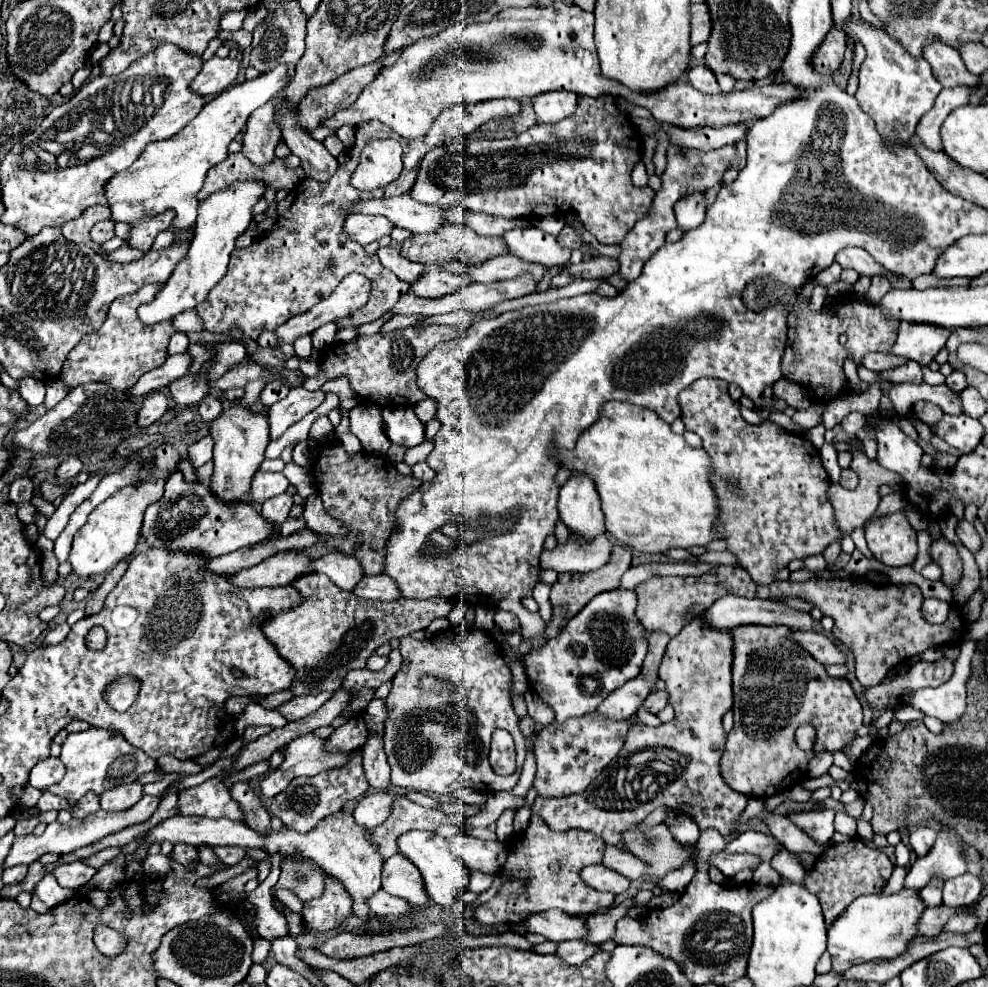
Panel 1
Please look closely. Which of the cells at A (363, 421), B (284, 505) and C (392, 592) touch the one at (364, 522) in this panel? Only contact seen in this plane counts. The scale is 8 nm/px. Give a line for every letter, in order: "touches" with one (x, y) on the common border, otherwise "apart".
A: touches (374, 455)
B: apart
C: touches (373, 574)

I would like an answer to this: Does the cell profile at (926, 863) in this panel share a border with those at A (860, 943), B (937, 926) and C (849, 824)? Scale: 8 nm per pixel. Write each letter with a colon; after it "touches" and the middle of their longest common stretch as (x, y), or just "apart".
A: touches (911, 888)
B: apart
C: apart

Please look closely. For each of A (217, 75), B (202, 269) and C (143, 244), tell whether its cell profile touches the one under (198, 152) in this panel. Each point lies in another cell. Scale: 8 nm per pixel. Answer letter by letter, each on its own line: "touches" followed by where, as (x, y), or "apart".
A: touches (225, 88)
B: touches (196, 212)
C: touches (155, 214)

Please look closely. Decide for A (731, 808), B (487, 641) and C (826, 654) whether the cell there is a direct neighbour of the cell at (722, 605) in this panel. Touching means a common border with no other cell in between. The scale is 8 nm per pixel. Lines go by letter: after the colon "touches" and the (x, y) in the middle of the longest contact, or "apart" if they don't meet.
A: touches (713, 626)
B: apart
C: touches (802, 630)

